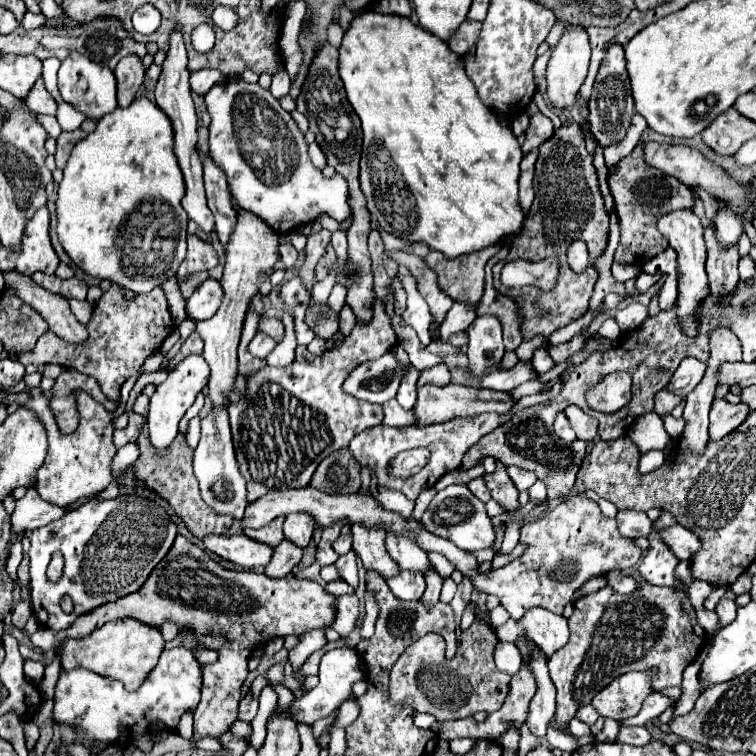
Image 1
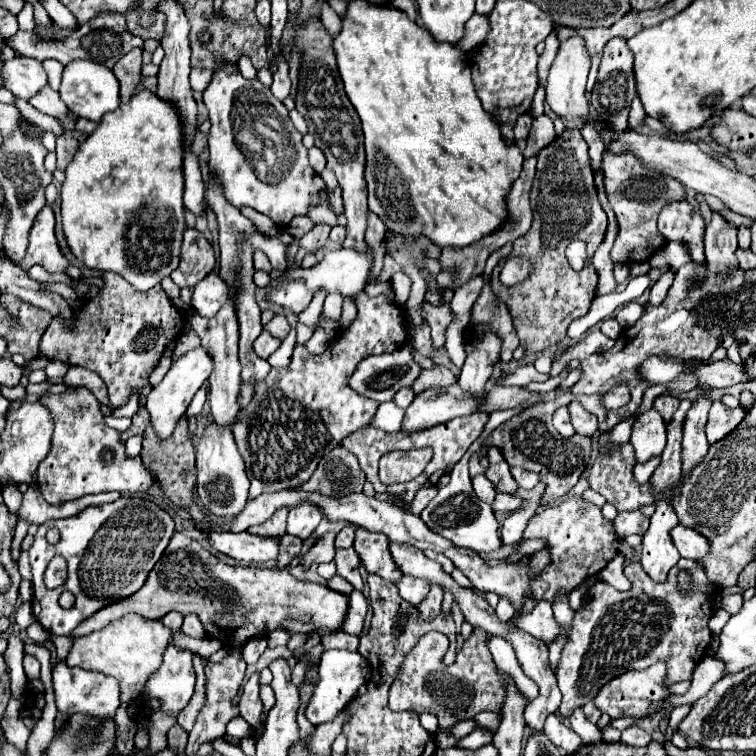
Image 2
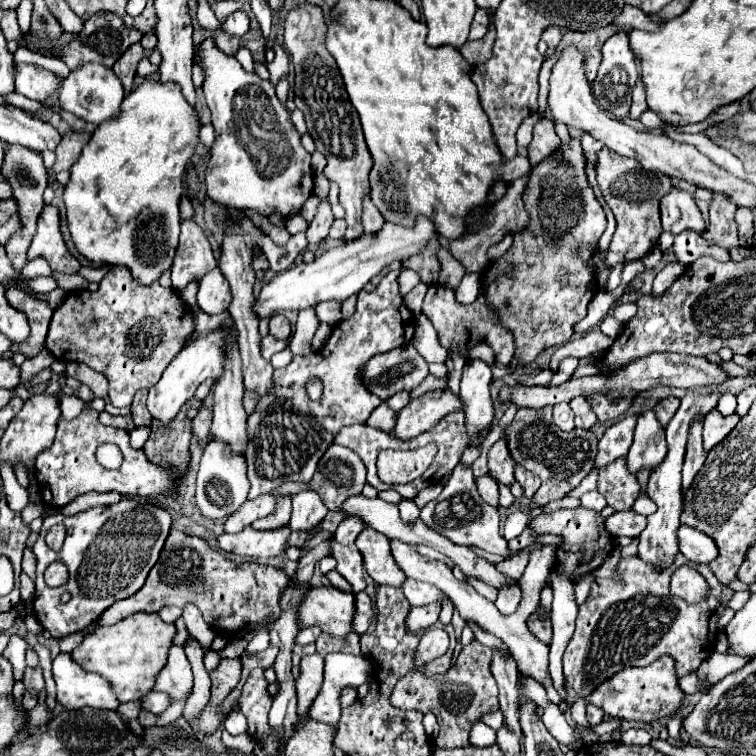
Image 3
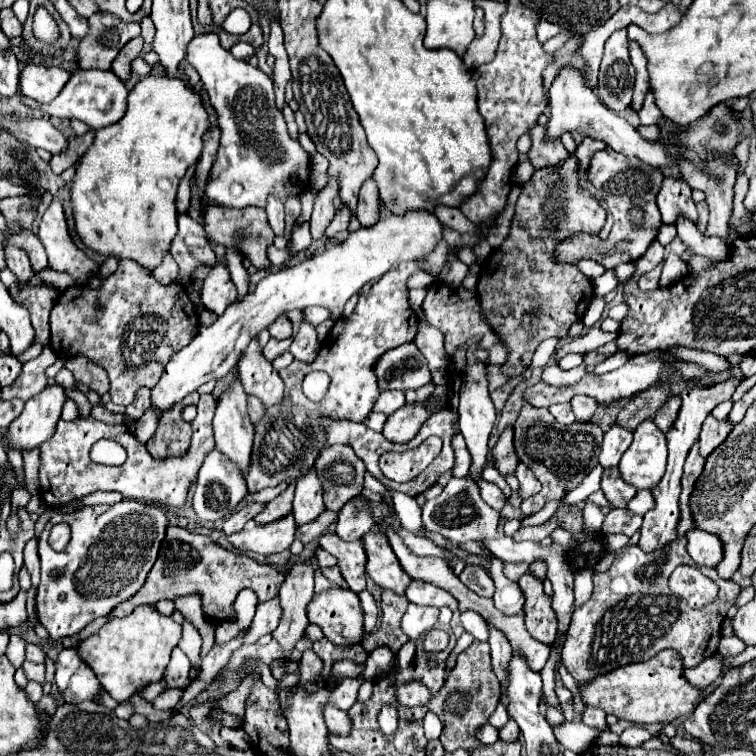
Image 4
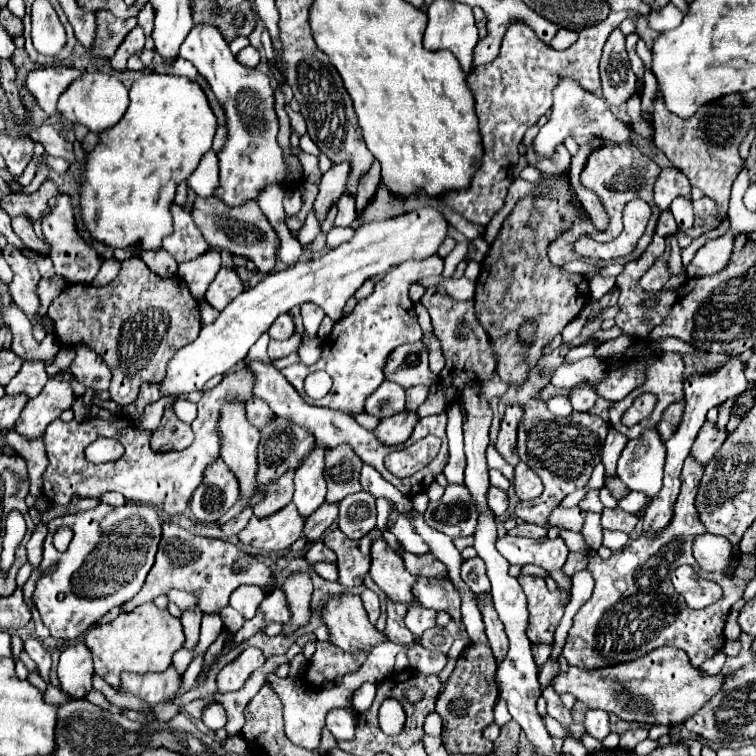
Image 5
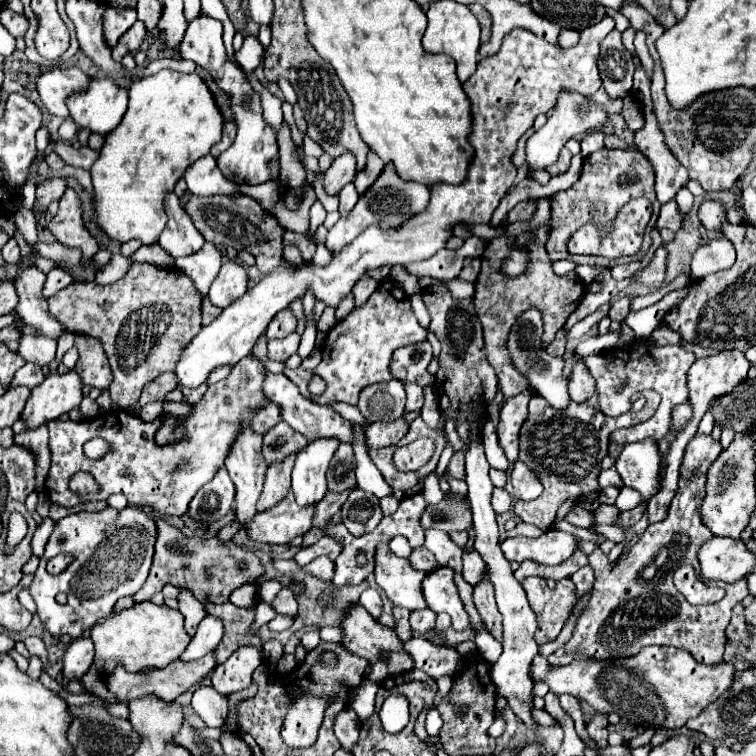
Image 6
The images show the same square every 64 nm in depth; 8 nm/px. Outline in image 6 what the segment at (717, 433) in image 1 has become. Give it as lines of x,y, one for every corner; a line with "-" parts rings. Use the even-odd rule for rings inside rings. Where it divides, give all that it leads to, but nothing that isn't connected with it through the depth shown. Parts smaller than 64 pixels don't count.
696,434
686,448
682,462
682,476
694,476
698,472
706,474
708,466
718,458
720,452
722,452
722,444
716,442
712,436

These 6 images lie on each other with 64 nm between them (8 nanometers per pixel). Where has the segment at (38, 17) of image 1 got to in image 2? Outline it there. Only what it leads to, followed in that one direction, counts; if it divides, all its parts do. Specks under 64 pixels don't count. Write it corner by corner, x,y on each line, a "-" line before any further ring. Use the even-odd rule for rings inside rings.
24,6
20,16
18,16
18,24
22,30
34,30
36,28
36,22
34,22
34,16
32,16
32,6

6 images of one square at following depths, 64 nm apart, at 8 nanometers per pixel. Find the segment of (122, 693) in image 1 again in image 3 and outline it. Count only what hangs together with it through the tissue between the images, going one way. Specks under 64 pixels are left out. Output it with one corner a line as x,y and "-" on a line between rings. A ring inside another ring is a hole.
172,646
168,652
168,662
162,668
156,684
156,692
166,692
170,702
184,700
192,692
192,670
188,658
180,646
-
58,654
54,660
54,680
58,690
58,704
64,710
80,710
80,708
100,708
100,710
116,710
118,700
108,684
98,674
82,670
70,654

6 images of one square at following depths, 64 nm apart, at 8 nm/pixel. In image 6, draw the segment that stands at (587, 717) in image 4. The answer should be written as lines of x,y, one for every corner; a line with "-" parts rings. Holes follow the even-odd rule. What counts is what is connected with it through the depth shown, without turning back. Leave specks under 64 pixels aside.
594,714
588,722
586,722
586,730
588,730
588,734
590,734
590,738
600,746
600,748
604,748
604,746
608,746
608,742
606,742
606,738
608,738
608,716
606,714

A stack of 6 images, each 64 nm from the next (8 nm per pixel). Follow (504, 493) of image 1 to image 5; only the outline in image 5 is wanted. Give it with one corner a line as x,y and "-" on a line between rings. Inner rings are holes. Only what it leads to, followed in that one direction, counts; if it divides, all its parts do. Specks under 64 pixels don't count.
508,406
506,416
500,424
500,434
494,442
500,456
512,466
516,466
520,462
518,452
516,452
516,428
518,428
520,418
522,418
522,406

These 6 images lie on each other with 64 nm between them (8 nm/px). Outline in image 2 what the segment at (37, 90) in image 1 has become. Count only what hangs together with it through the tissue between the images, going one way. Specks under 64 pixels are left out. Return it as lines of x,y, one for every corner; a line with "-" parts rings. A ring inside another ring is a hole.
42,88
38,94
34,94
30,100
28,100
36,110
40,110
42,114
48,114
48,116
54,116
54,118
62,118
64,112
66,112
66,106
64,102
60,100
58,92
54,92
52,88

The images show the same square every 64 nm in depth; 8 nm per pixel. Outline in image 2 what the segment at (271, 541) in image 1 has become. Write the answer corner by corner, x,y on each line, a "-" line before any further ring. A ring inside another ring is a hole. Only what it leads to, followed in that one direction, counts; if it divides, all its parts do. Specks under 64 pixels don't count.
280,508
268,522
250,528
250,534
256,536
268,536
268,538
282,538
286,534
286,516
288,516
288,508

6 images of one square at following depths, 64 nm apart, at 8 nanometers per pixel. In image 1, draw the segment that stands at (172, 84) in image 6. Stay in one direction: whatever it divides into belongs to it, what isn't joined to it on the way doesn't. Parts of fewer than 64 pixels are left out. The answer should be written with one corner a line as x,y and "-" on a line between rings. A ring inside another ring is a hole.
140,96
128,108
116,108
114,112
104,116
98,122
98,128
72,148
72,154
70,154
70,158
66,162
66,168
64,168
64,178
58,184
58,198
56,198
56,220
58,220
58,224
56,224
56,234
58,234
58,242
62,244
64,252
86,274
90,274
90,276
94,276
98,280
108,280
108,282
120,284
122,288
132,290
136,294
150,292
154,286
160,286
164,280
168,280
168,278
172,278
176,274
178,266
182,264
182,260
186,256
186,222
188,222
188,218
186,218
184,208
180,206
180,200
184,198
184,178
182,178
182,172
178,168
174,150
172,150
172,138
174,138
174,132
172,132
172,122
168,120
168,116
156,104
152,104
146,96

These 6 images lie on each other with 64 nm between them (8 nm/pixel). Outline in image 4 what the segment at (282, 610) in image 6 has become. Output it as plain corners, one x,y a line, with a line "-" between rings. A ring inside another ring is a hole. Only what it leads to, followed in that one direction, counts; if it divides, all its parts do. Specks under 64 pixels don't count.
278,598
260,604
260,608
256,610
256,616
248,628
248,634
244,636
244,644
254,644
260,636
274,632
280,616
282,616
282,608
278,604

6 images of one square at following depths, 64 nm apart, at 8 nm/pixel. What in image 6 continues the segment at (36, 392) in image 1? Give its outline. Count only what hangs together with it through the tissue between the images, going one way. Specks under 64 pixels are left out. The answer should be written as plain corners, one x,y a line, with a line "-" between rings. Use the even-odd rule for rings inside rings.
246,356
244,360
240,360
226,380
208,386
202,400
194,404
194,414
186,420
180,420
188,432
188,440
174,442
168,446
154,444
154,432
162,424
164,416
148,424
126,410
114,410
82,422
52,420
48,424
48,446
52,454
52,466
46,480
50,500
54,504
72,508
88,500
106,500
110,494
120,492
128,498
128,504
132,506
148,506
154,512
170,516
186,514
188,504
198,492
198,488
212,480
216,470
224,466
230,444
240,430
240,420
250,422
252,412
260,404
268,402
262,394
264,374
264,364
256,358
-
96,436
108,440
112,444
112,452
106,454
102,460
88,460
82,452
82,446
-
76,472
92,474
98,484
98,494
78,494
78,498
74,492
68,492
68,480

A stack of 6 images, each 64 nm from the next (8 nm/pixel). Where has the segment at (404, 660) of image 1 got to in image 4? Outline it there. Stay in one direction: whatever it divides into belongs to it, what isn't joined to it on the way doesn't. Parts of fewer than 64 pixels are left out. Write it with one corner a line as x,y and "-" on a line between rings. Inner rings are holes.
433,629
424,638
424,652
426,654
436,654
446,649
449,643
449,635
439,629
-
474,640
464,652
460,652
456,666
448,672
438,694
432,694
424,684
412,680
398,686
396,698
400,706
408,706
408,702
418,702
418,706
426,706
430,712
434,712
440,718
444,726
440,734
440,742
446,752
452,752
458,748
466,748
466,750
478,748
480,742
476,740
476,730
478,726
488,722
490,714
496,710
500,700
500,688
498,688
496,674
492,672
488,644

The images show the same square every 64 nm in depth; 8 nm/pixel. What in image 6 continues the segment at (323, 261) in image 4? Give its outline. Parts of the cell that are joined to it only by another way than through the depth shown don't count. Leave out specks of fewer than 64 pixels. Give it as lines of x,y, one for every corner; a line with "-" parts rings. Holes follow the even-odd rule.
604,16
598,24
584,28
580,42
568,50
548,44
524,28
516,28
506,34
500,52
490,58
482,58
476,72
464,82
464,90
472,102
474,132
470,142
476,152
468,170
468,180
460,186
436,184
432,188
432,200
424,212
412,216
398,228
382,230
378,226
368,226
354,242
344,246
338,254
332,254
328,266
308,264
304,268
274,270
264,276
254,288
234,300
232,306
224,308
214,322
202,326
198,336
184,348
174,368
178,388
198,388
214,368
238,364
250,354
254,342
262,336
270,320
294,300
302,300
308,290
312,290
316,300
324,302
326,308
338,308
366,272
434,256
446,246
454,224
488,224
500,200
514,184
516,166
512,164
512,156
520,136
532,128
536,116
548,114
556,106
560,90
574,90
584,96
592,96
602,86
596,60
600,54
600,42
612,30
614,20

